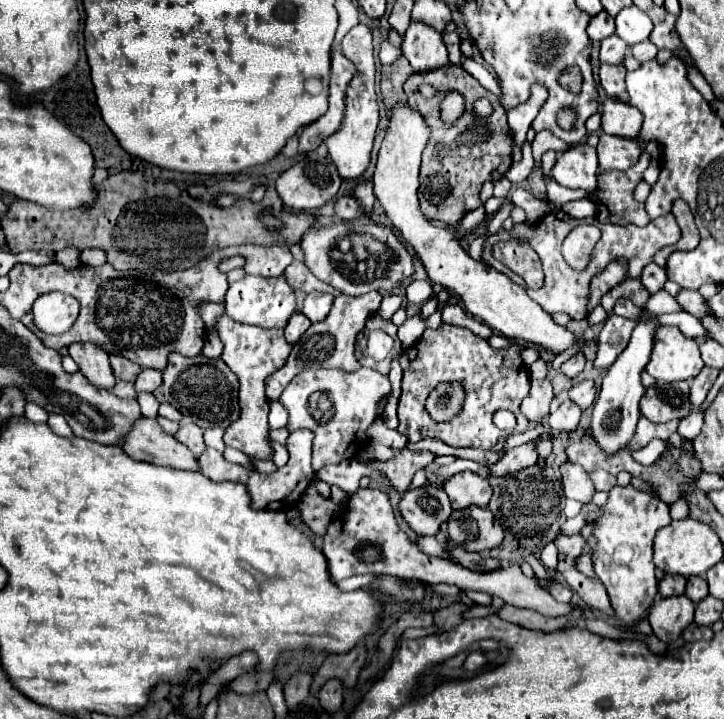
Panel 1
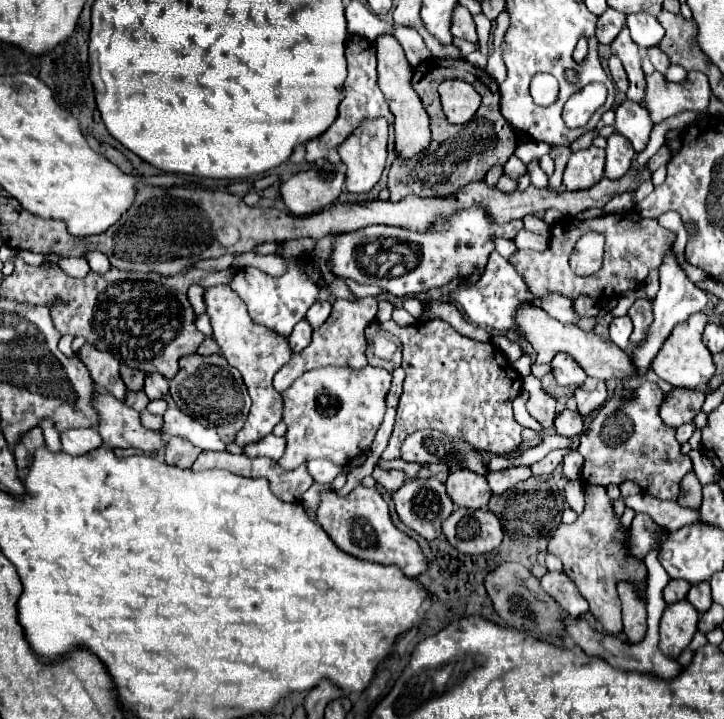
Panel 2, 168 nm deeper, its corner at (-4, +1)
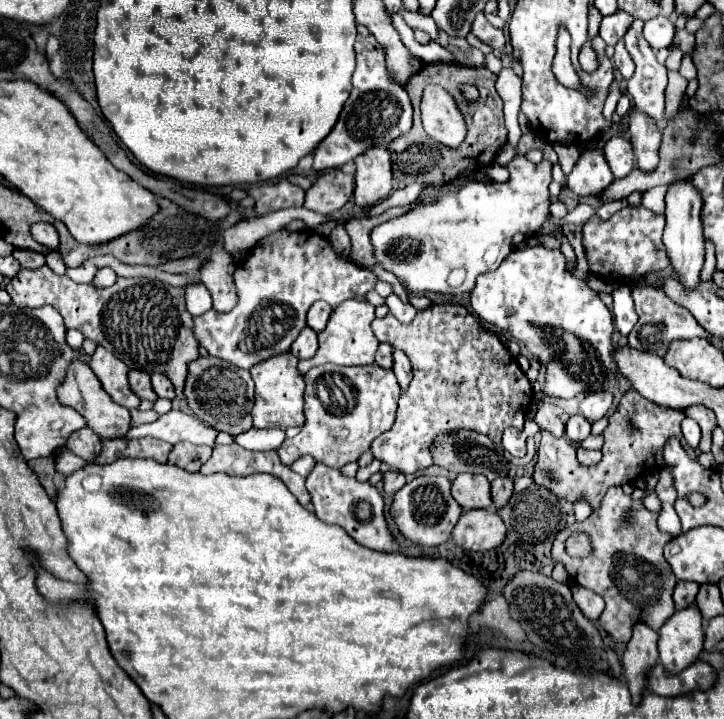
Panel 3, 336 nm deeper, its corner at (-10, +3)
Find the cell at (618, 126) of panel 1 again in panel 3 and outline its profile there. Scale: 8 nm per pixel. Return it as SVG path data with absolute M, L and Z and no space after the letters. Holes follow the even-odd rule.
M630 110L628 112L628 134L630 142L634 146L634 154L638 160L638 168L644 172L652 172L658 164L658 148L660 148L660 128L650 116L644 116L644 112Z

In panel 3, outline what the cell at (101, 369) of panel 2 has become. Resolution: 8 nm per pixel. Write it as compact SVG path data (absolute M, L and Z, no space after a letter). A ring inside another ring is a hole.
M96 348L96 352L88 358L88 366L94 370L94 374L100 378L104 390L116 400L118 404L124 404L126 408L136 408L140 404L140 398L132 392L128 384L128 366L112 356L106 348Z

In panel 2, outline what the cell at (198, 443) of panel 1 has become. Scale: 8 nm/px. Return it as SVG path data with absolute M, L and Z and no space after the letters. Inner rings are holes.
M170 438L164 450L164 462L178 468L192 468L198 454L200 450L196 446L190 446L190 442L186 442L184 438Z

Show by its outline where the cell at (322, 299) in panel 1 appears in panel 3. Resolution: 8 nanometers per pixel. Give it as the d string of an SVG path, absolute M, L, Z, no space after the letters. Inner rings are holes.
M316 302L310 310L308 310L308 326L316 332L320 332L328 318L330 318L330 312L332 312L332 306L330 304L324 304L324 302Z

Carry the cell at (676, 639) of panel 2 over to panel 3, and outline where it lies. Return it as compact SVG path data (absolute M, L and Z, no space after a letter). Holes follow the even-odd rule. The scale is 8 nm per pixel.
M692 606L674 612L664 622L664 628L660 628L660 664L672 674L680 674L686 666L698 660L702 642L704 630L700 610Z

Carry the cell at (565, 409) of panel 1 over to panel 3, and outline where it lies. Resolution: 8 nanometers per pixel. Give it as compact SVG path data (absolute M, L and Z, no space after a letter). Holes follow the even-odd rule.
M580 414L570 416L570 420L566 422L566 436L572 442L580 442L580 440L588 438L588 434L590 434L590 422L584 420L584 416L580 416Z

